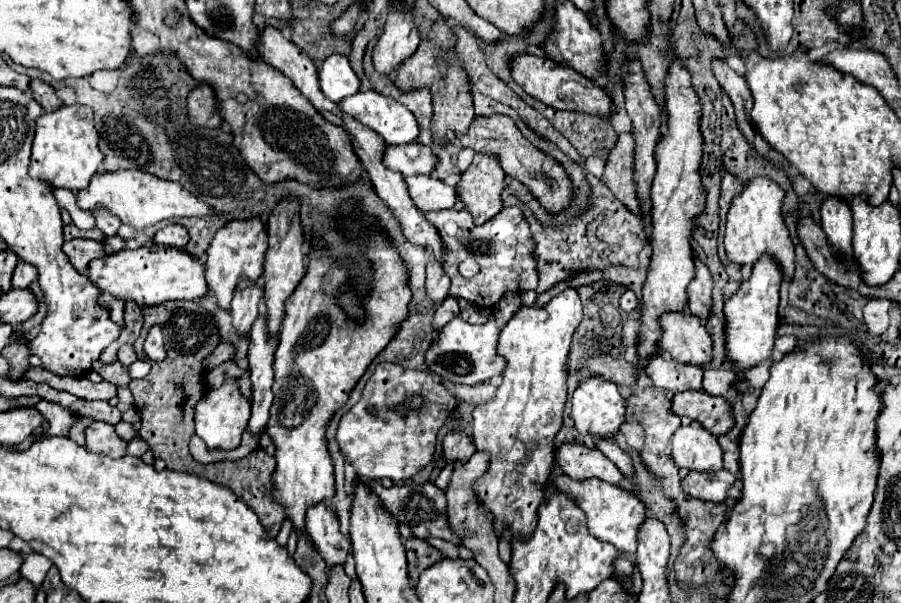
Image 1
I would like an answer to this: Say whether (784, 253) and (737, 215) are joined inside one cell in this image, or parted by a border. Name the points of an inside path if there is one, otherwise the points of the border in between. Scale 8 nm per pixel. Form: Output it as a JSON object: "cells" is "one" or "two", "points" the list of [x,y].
{"cells":"one","points":[[743,217]]}

